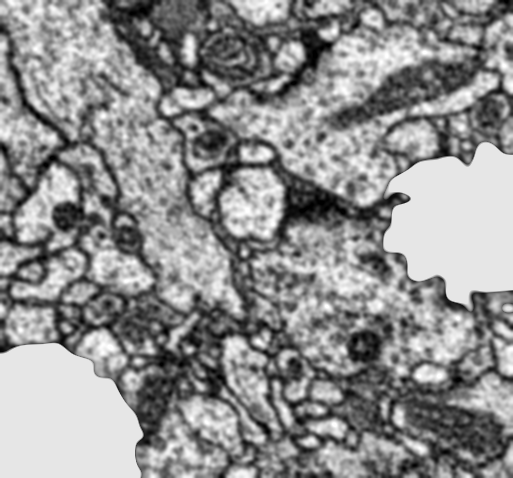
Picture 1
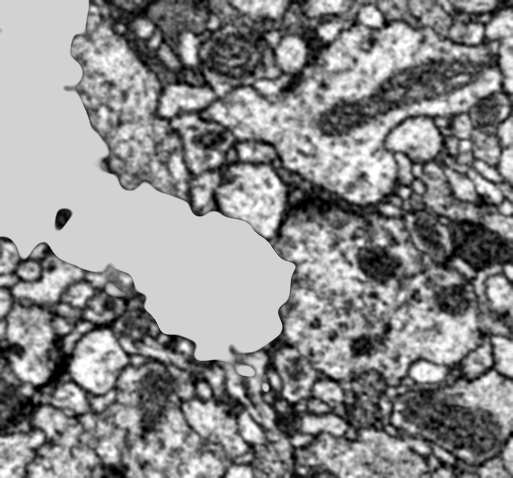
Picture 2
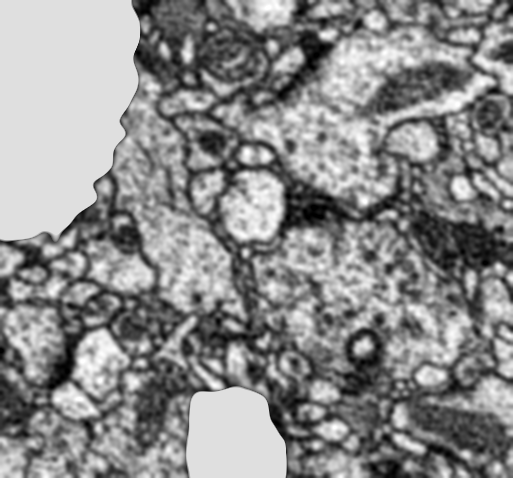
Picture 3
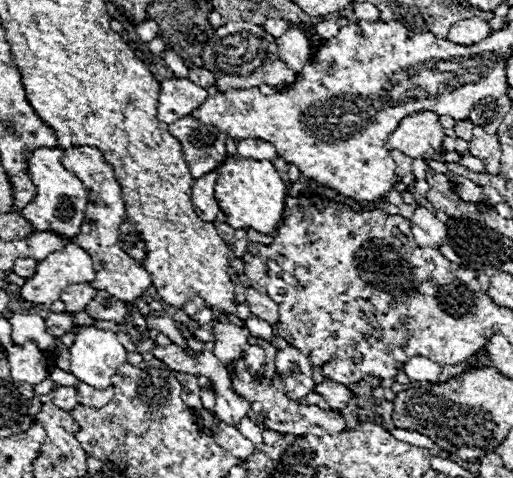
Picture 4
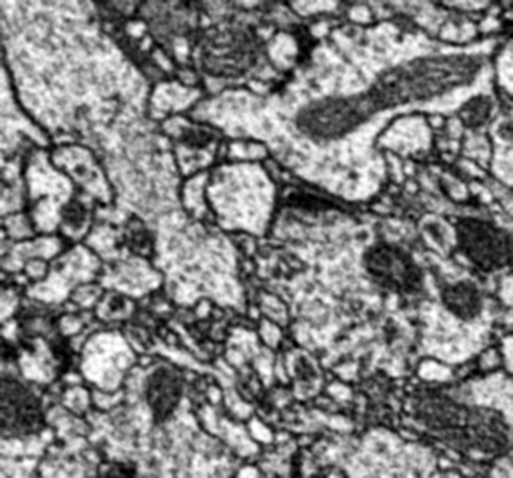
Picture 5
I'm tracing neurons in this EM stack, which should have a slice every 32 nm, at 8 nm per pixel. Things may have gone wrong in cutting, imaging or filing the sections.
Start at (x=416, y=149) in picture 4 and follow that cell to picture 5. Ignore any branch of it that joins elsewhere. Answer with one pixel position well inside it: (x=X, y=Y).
(x=411, y=137)

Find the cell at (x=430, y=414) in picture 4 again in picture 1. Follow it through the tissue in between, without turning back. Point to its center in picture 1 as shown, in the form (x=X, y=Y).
(x=474, y=422)

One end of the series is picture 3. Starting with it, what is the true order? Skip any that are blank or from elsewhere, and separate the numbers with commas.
3, 1, 2, 5, 4

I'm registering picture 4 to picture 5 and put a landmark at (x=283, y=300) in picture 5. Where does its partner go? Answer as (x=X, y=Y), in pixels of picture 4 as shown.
(x=274, y=300)

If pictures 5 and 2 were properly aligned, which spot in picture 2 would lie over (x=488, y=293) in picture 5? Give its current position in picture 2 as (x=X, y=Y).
(x=479, y=293)

